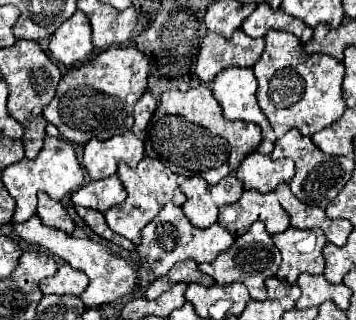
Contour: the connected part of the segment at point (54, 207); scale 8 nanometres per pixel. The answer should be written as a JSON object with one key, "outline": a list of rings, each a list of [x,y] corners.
{"outline":[[[44,191],[38,193],[38,217],[42,219],[44,225],[54,227],[54,229],[62,229],[66,233],[74,231],[74,221],[68,217],[66,209],[62,207],[62,203],[50,199]]]}

